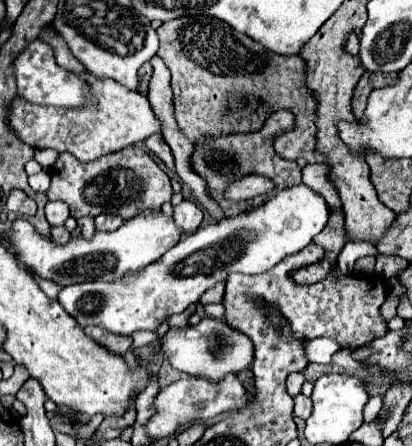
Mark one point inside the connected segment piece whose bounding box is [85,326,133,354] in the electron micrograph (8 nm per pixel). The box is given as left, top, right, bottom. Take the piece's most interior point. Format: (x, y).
(115, 343)

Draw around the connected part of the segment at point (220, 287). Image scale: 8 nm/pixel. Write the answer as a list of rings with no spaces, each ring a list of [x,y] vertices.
[[[217,284],[215,288],[207,290],[201,296],[201,304],[209,304],[209,302],[221,302],[223,300],[223,292],[225,292],[225,284]]]

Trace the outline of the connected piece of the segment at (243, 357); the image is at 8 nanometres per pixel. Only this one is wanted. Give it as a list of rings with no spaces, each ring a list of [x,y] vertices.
[[[203,318],[191,328],[169,328],[161,336],[161,352],[175,370],[207,378],[213,384],[221,382],[227,374],[239,374],[253,364],[253,342],[243,332],[217,318]]]

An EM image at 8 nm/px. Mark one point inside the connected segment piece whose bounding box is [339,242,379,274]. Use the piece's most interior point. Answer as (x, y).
(351, 251)

